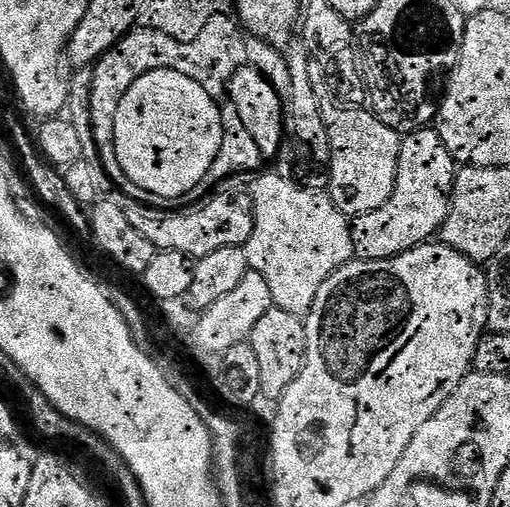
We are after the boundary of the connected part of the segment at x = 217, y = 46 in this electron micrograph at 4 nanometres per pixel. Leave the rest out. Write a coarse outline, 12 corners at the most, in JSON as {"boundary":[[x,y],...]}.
{"boundary":[[229,18],[210,20],[198,44],[148,26],[158,67],[192,78],[215,98],[243,65],[248,42]]}

